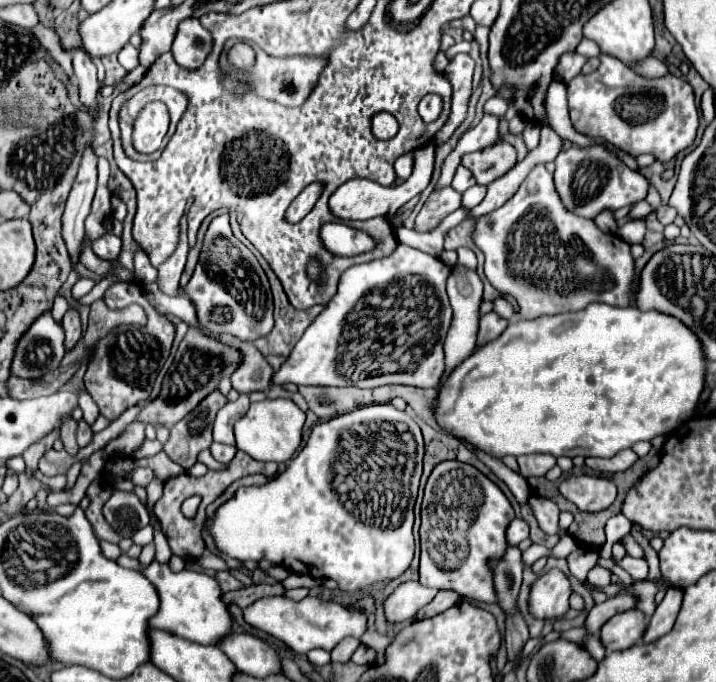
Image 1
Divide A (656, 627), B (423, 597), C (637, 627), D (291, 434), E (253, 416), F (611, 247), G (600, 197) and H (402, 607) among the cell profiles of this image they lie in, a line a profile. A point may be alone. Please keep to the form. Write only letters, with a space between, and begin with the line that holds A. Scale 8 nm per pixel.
A
B H
C
D E
F
G

